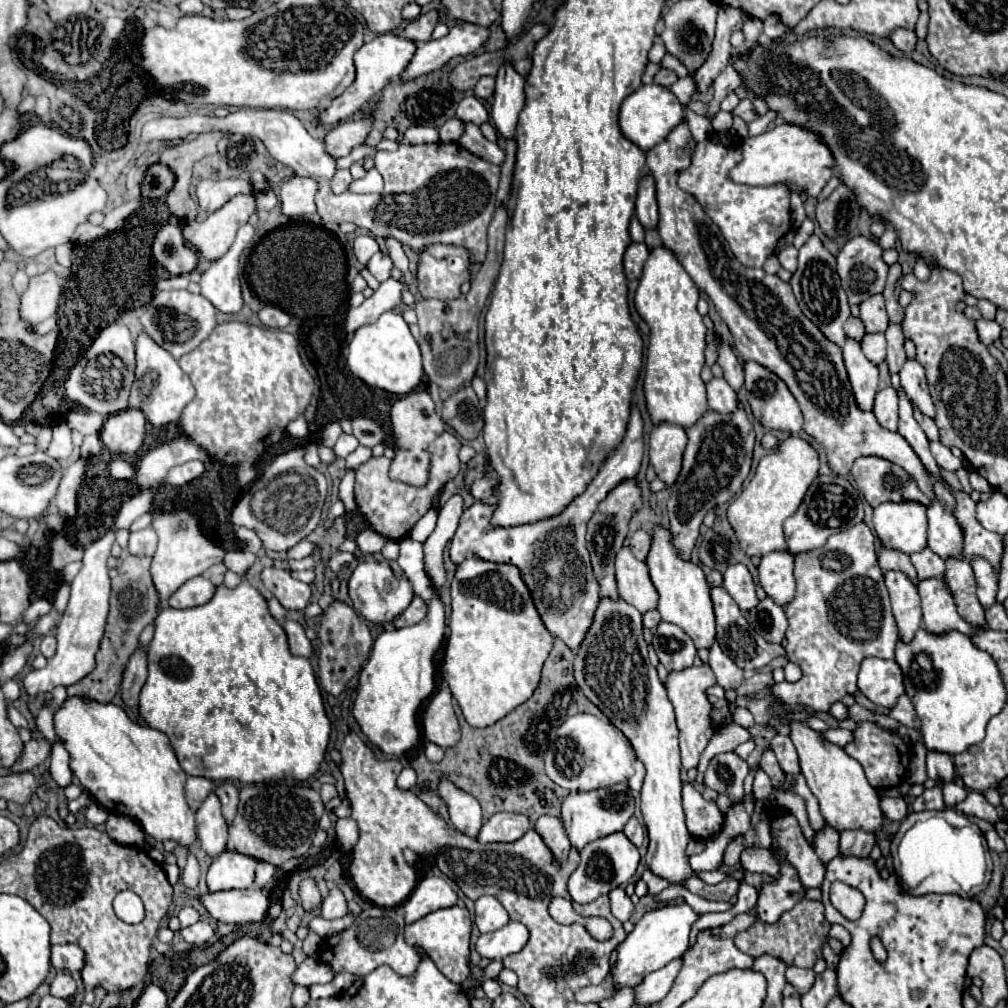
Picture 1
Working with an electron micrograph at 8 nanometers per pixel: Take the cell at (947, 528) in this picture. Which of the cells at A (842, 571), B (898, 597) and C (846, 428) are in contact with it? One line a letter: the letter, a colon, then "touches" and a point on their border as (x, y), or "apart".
A: apart
B: apart
C: touches (935, 491)

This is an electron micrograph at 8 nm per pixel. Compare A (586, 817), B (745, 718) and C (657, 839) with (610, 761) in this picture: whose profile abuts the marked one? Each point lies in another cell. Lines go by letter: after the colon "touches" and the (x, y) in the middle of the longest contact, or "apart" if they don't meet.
A: touches (597, 788)
B: apart
C: touches (626, 737)

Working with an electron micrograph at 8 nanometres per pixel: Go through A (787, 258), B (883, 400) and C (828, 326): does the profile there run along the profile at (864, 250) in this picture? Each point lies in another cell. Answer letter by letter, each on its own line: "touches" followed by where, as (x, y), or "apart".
A: apart
B: apart
C: touches (841, 282)

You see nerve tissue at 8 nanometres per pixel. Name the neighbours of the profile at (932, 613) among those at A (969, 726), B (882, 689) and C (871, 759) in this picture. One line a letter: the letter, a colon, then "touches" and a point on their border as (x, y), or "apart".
A: touches (945, 631)
B: apart
C: apart

